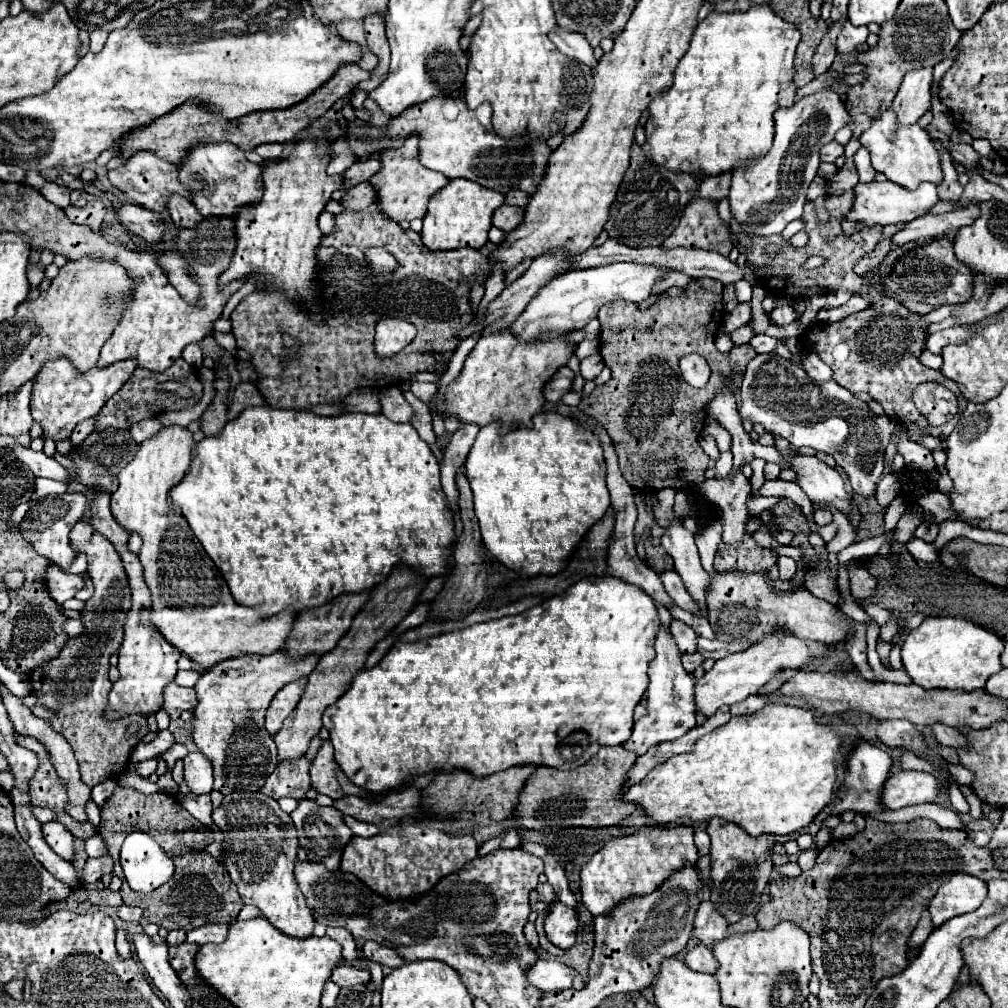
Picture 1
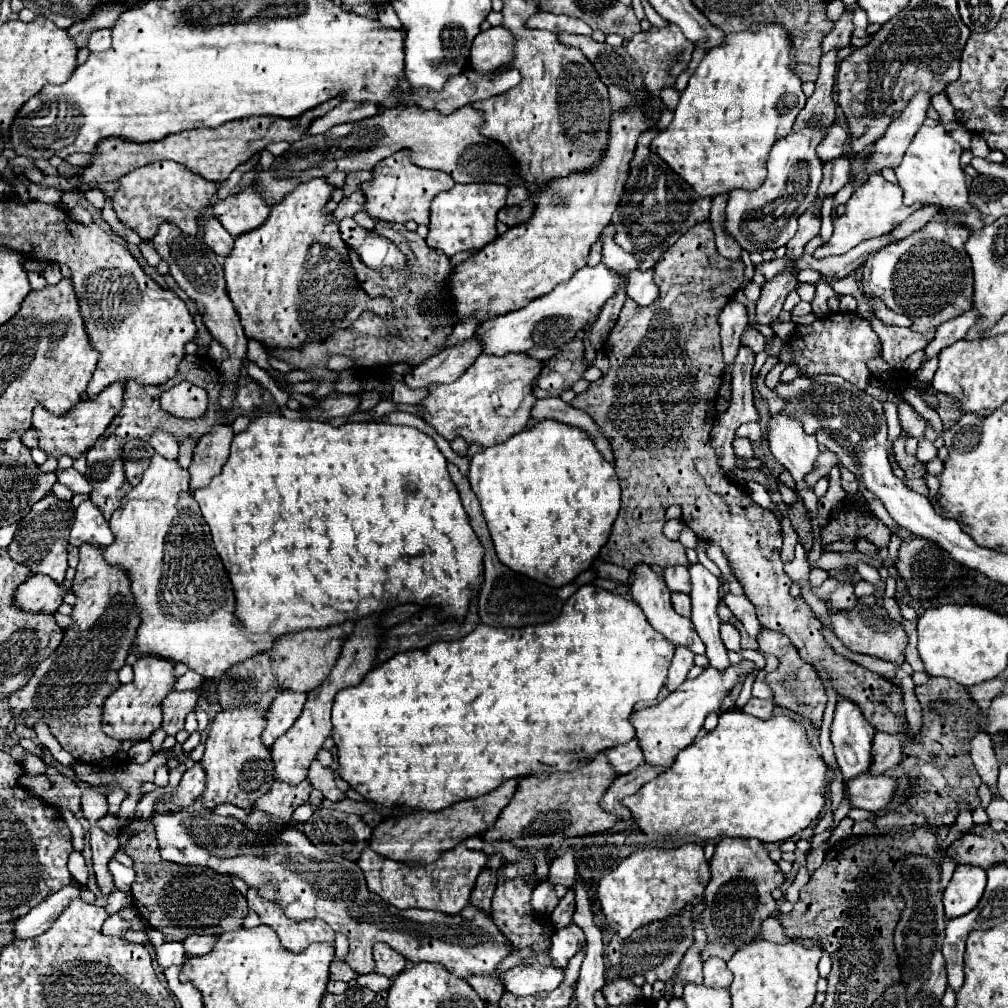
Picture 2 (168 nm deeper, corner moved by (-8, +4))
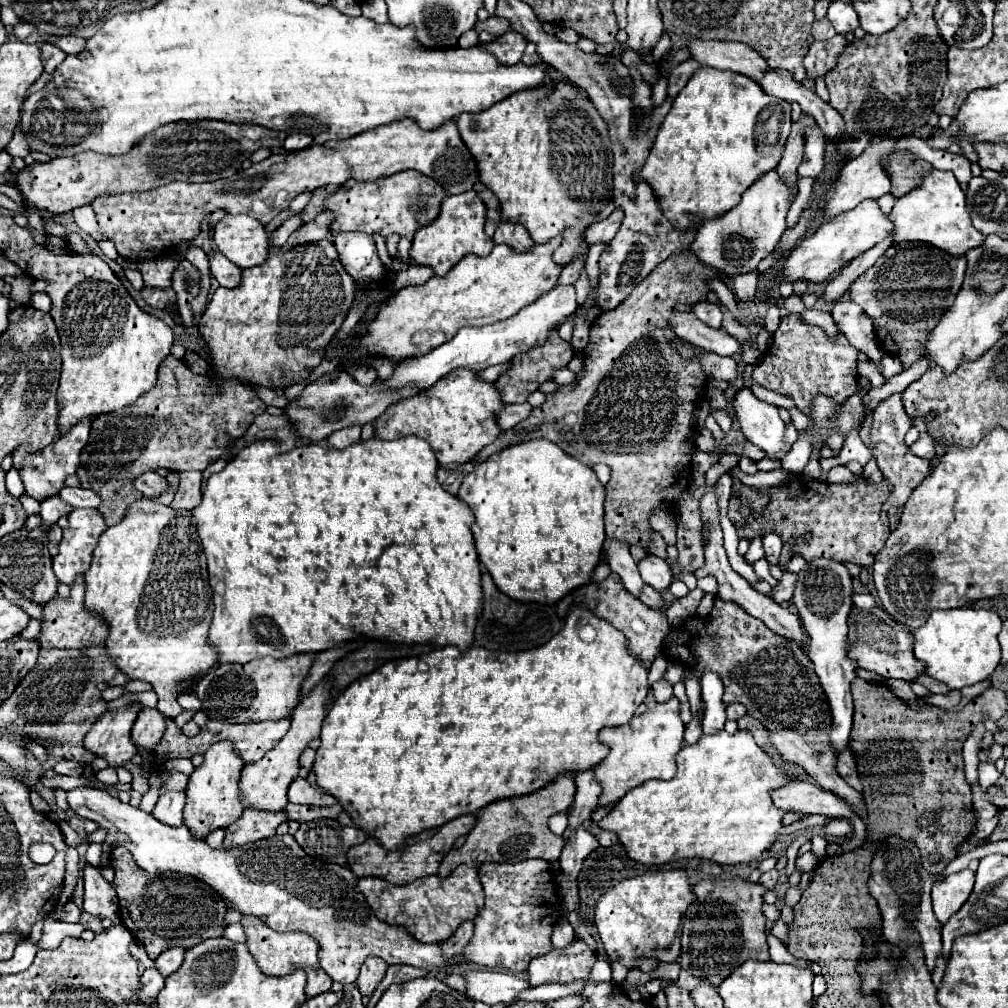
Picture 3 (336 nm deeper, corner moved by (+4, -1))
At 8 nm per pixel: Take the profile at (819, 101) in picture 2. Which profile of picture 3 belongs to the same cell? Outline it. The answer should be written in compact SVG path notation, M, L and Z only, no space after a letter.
M802 115L802 119L792 125L792 133L788 137L782 161L778 165L778 173L780 173L780 177L784 177L784 181L792 181L792 177L798 177L796 169L798 169L798 165L802 161L802 155L804 155L802 129L814 127L814 125L816 125L816 121L812 117L808 117L808 115Z

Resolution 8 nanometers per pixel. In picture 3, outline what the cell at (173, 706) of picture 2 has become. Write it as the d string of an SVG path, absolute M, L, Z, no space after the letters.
M142 709L138 713L138 719L136 723L132 725L132 741L134 745L138 745L140 749L154 749L154 745L160 743L162 735L164 735L164 729L166 729L166 721L164 721L164 715L158 711L158 709Z

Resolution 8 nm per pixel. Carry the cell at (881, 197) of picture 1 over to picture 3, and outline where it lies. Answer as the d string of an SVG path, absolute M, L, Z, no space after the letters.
M862 201L856 209L850 209L836 217L832 223L824 223L816 233L804 237L800 245L792 249L792 253L782 261L778 271L780 281L812 281L822 283L834 271L862 255L864 251L872 249L880 241L884 241L892 233L892 221L880 211L878 201Z

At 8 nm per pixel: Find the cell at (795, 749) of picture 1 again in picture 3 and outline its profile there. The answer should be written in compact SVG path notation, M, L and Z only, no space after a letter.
M726 731L702 735L696 745L688 745L678 753L676 763L678 771L672 781L650 779L640 787L630 789L598 823L602 829L618 835L632 861L642 865L664 865L682 859L708 859L720 865L736 865L750 863L770 849L782 829L784 817L784 811L774 807L770 791L794 781L794 777L764 753L748 731L736 731L734 735Z

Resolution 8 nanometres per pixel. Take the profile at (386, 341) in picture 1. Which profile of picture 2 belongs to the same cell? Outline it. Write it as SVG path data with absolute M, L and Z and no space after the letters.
M326 178L308 180L288 192L280 204L274 204L270 216L262 226L236 238L232 252L226 256L224 272L228 296L240 316L248 338L270 346L278 344L282 348L300 348L304 342L324 340L324 336L328 338L332 332L352 326L352 322L366 310L378 314L390 324L398 320L391 301L381 298L379 304L380 298L368 298L354 276L346 244L338 232L338 224L328 222L328 214L324 212L334 190L336 186L332 186Z

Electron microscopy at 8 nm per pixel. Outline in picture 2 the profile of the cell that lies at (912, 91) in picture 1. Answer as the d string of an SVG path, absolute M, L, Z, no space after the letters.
M916 92L900 116L888 126L886 134L876 140L870 148L870 162L866 172L880 172L882 168L896 168L912 142L914 134L926 120L926 110L930 106L928 92Z

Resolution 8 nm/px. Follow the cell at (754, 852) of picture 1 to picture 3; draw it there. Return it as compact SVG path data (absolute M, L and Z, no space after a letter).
M704 879L694 887L696 903L688 907L682 925L682 953L678 959L682 967L678 985L682 989L696 989L700 979L718 987L720 981L732 975L732 969L738 969L744 961L770 959L764 929L766 917L760 911L764 891L764 885L742 879Z

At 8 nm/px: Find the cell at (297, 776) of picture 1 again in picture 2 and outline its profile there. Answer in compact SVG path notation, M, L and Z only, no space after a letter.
M308 778L296 786L276 780L270 786L270 790L264 796L260 796L260 800L256 800L254 806L282 822L290 822L292 812L296 810L296 806L300 806L302 802L308 800L310 792L312 792L312 784L308 784Z

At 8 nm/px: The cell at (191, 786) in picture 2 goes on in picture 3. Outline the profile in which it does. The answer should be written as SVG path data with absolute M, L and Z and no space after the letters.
M170 791L170 793L164 793L152 815L164 823L164 825L170 825L170 827L180 827L182 825L182 809L184 809L184 803L186 803L186 795L182 791Z

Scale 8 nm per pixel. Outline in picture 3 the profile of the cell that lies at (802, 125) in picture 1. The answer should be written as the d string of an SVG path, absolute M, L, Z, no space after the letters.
M776 171L762 175L744 195L742 201L712 221L706 221L692 243L692 251L704 265L712 265L718 273L726 273L728 277L754 271L758 263L774 249L786 229L786 213L788 199L792 197L792 189L786 187Z

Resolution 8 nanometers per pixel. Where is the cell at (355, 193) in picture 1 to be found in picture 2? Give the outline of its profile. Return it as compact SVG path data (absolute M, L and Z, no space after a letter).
M356 190L354 194L350 194L350 196L346 196L346 198L342 198L340 200L340 204L338 204L338 208L330 214L330 220L342 220L342 218L346 218L346 216L354 216L356 212L360 212L362 208L364 208L364 204L366 204L366 196L364 196L364 192L362 190Z

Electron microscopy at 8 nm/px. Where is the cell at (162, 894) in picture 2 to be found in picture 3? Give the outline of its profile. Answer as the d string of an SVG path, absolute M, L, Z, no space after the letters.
M124 847L112 851L110 865L116 871L112 885L120 899L120 919L132 937L144 945L150 959L156 959L166 949L190 949L204 939L220 937L224 933L226 905L206 883L180 873L150 875L134 865L134 859Z

